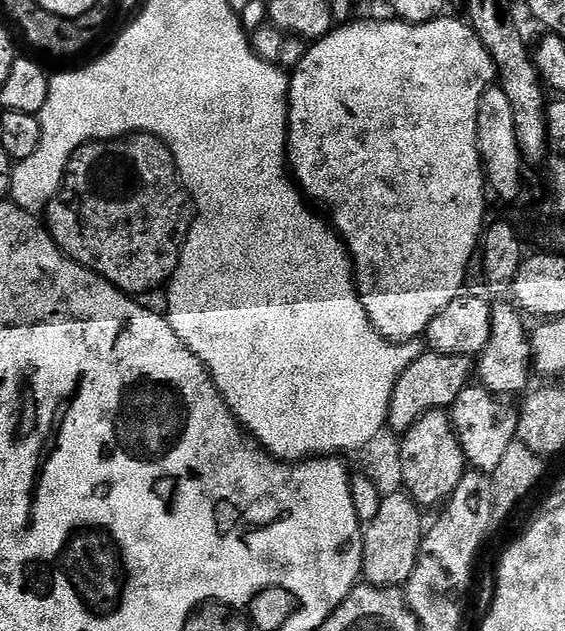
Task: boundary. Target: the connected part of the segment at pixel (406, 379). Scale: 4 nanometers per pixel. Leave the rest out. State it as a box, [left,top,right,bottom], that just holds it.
[388,351,475,435]

